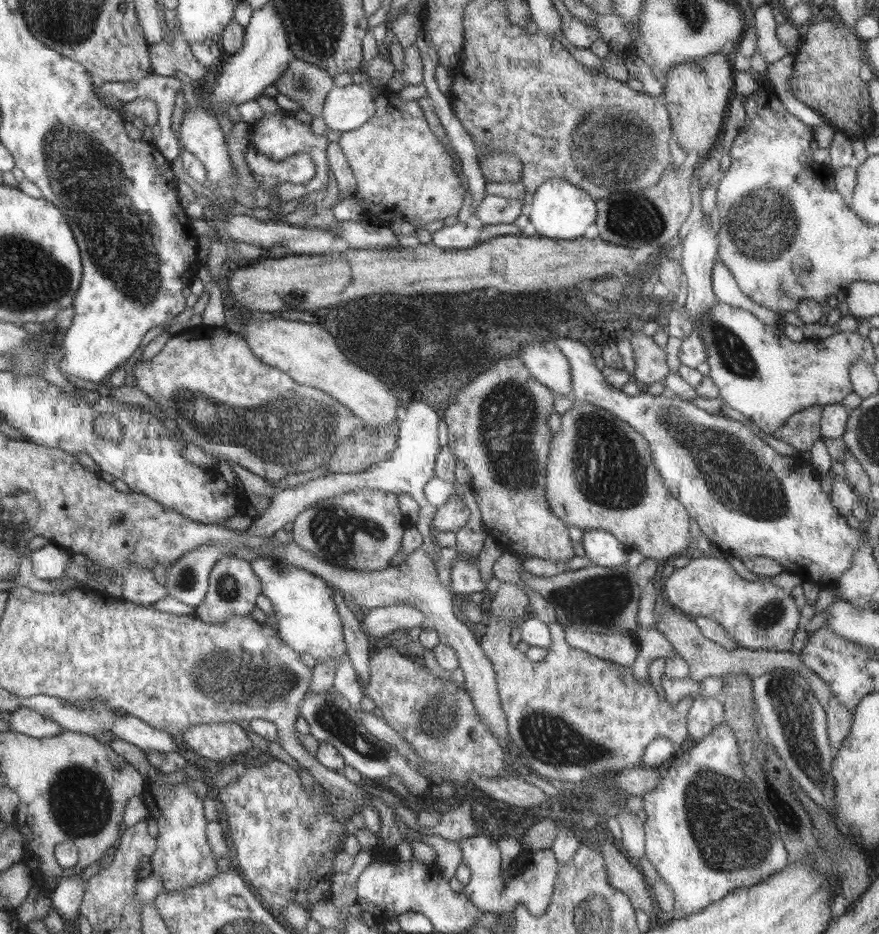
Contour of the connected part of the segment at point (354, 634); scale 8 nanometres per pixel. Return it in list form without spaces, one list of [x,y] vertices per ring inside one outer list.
[[[333,588],[334,602],[338,606],[339,614],[344,622],[345,643],[347,655],[357,671],[361,684],[368,683],[370,679],[370,642],[366,633],[361,629],[361,622],[356,614],[344,603],[346,595],[337,588]]]

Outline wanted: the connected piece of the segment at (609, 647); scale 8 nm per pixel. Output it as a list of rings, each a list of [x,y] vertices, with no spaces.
[[[565,626],[565,639],[578,650],[622,666],[632,666],[640,650],[636,637],[628,632],[598,634]]]

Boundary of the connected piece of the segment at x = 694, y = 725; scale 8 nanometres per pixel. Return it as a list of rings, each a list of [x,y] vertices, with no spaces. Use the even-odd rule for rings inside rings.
[[[698,695],[689,710],[687,729],[695,743],[713,733],[715,728],[725,720],[725,710],[721,697],[706,698]]]

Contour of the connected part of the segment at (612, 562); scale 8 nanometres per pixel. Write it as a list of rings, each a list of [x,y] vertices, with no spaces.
[[[588,530],[583,533],[581,541],[585,556],[590,558],[594,565],[614,568],[627,564],[632,548],[621,540],[604,530]]]

